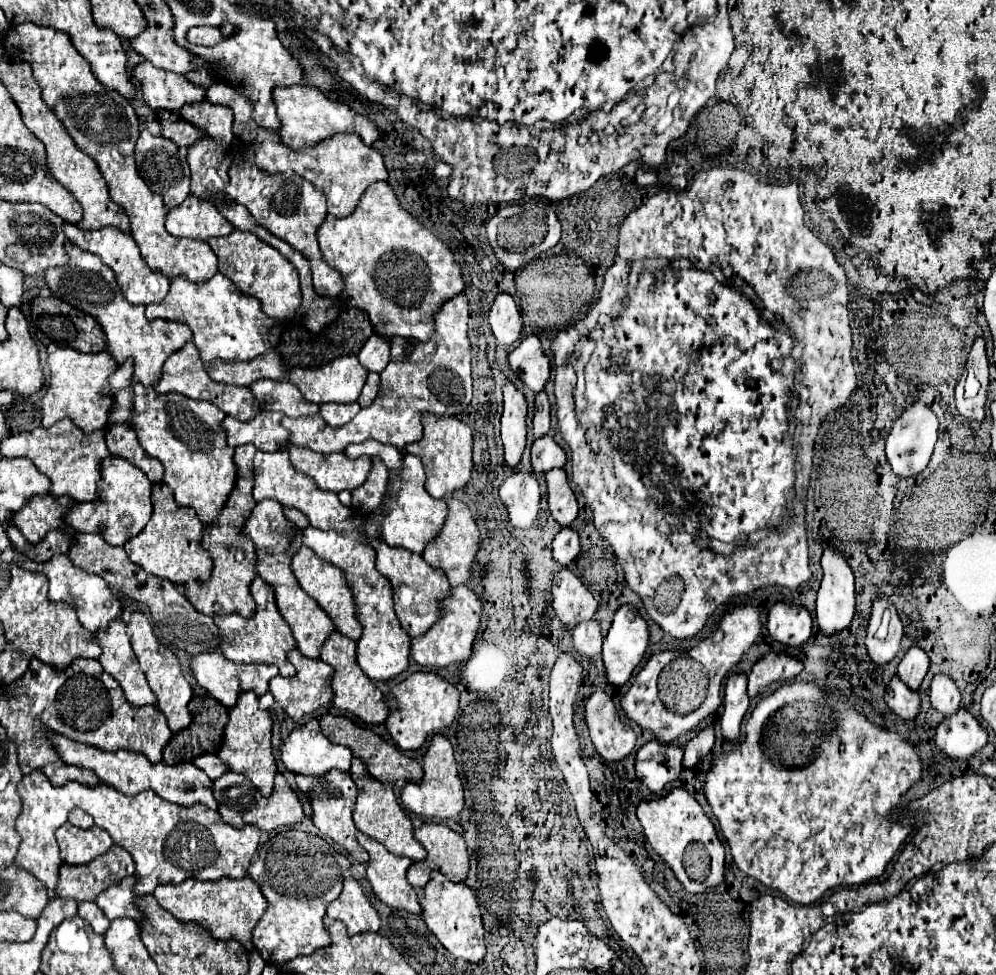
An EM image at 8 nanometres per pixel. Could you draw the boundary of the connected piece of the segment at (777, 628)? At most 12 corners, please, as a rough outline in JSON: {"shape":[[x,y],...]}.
{"shape":[[775,603],[769,637],[801,647],[811,637],[805,607]]}

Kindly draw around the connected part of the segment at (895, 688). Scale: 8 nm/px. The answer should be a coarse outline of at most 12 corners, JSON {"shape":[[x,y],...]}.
{"shape":[[897,677],[885,691],[891,711],[913,721],[921,711],[921,695]]}

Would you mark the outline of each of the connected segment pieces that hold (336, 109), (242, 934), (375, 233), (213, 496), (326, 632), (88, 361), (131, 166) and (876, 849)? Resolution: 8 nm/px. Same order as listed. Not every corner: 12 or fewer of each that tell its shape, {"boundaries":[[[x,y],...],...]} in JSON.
{"boundaries":[[[305,85],[275,87],[279,137],[289,149],[379,131],[345,103]],[[249,877],[177,885],[153,895],[179,921],[253,951],[267,901]],[[387,181],[317,229],[341,303],[427,341],[465,289]],[[135,383],[131,427],[201,523],[233,489],[225,413]],[[259,501],[243,525],[257,575],[273,587],[297,649],[319,657],[335,631],[289,561],[301,529],[283,505]],[[57,349],[41,425],[69,417],[103,429],[117,365],[107,353]],[[13,25],[41,97],[93,157],[151,269],[205,281],[207,241],[175,239],[139,177],[139,119],[57,29]],[[809,682],[755,705],[705,797],[801,905],[883,875],[921,777]]]}

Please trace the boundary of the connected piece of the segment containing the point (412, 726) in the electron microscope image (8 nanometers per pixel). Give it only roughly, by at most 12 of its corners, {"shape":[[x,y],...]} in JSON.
{"shape":[[415,671],[383,697],[385,727],[419,749],[449,727],[459,691],[435,671]]}

